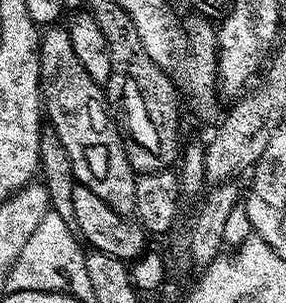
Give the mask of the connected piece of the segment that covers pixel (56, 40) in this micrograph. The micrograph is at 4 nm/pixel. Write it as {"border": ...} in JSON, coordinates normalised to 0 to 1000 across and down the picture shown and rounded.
{"border":[[[178,83],[147,106],[136,135],[136,257],[143,340],[157,356],[161,389],[164,380],[178,389],[175,416],[227,485],[241,531],[252,538],[252,571],[262,578],[266,607],[308,617],[315,630],[339,637],[339,650],[353,650],[353,663],[367,663],[367,677],[381,677],[381,690],[395,690],[413,710],[469,713],[479,677],[479,571],[444,515],[434,436],[420,409],[413,419],[399,386],[374,370],[381,340],[367,323],[364,290],[332,274],[325,254],[311,254],[269,175],[255,175],[248,109],[231,86]]]}

